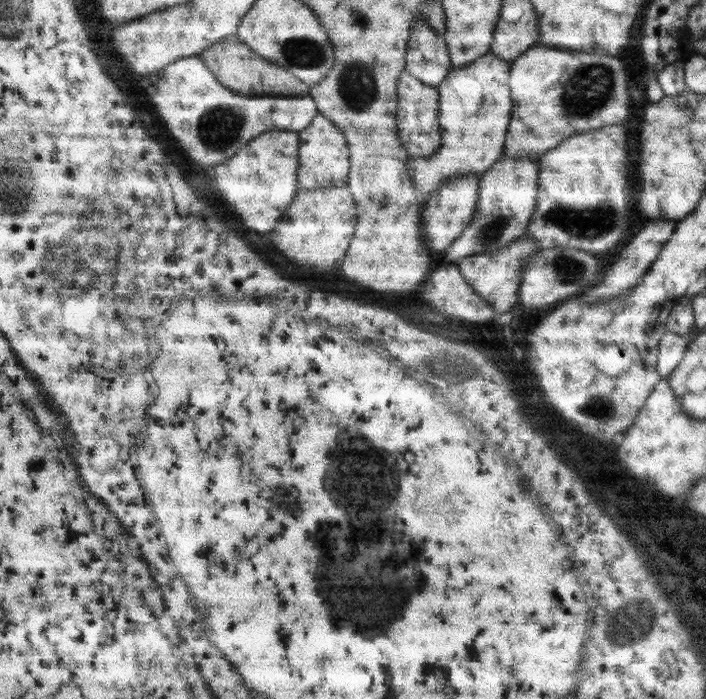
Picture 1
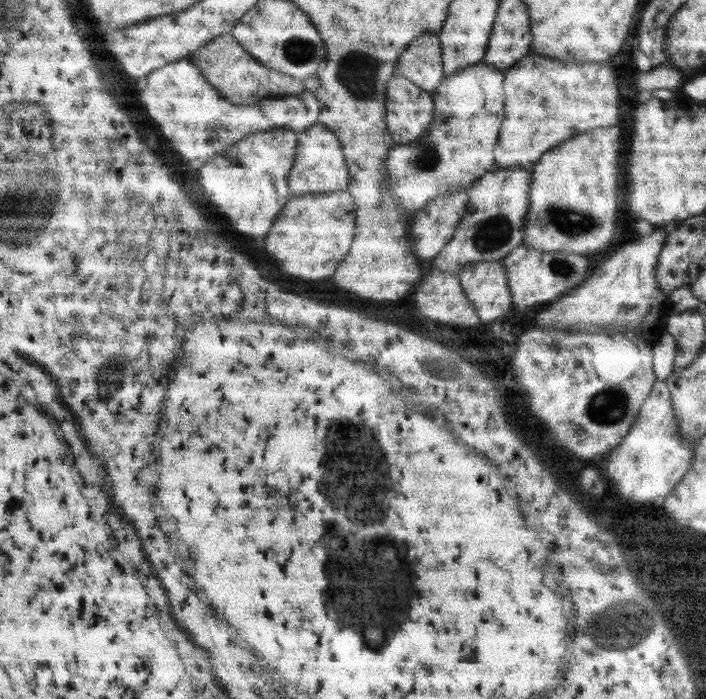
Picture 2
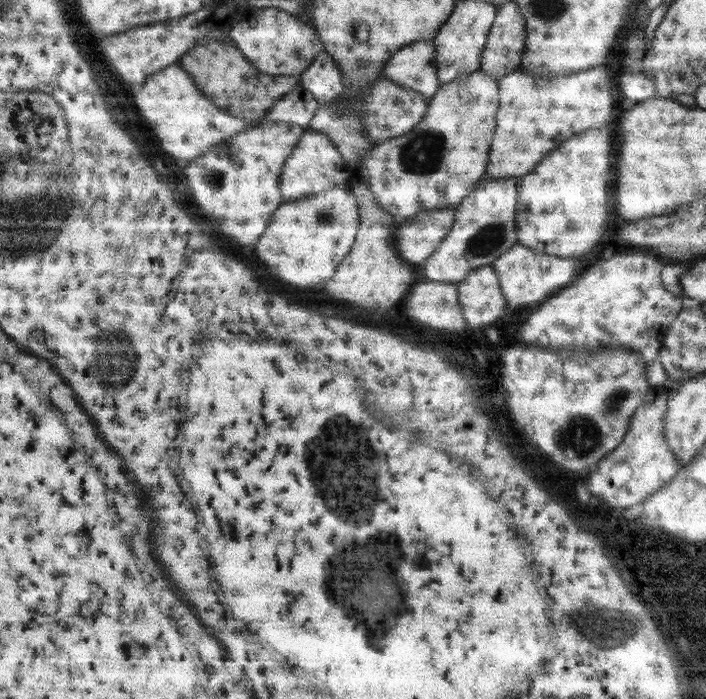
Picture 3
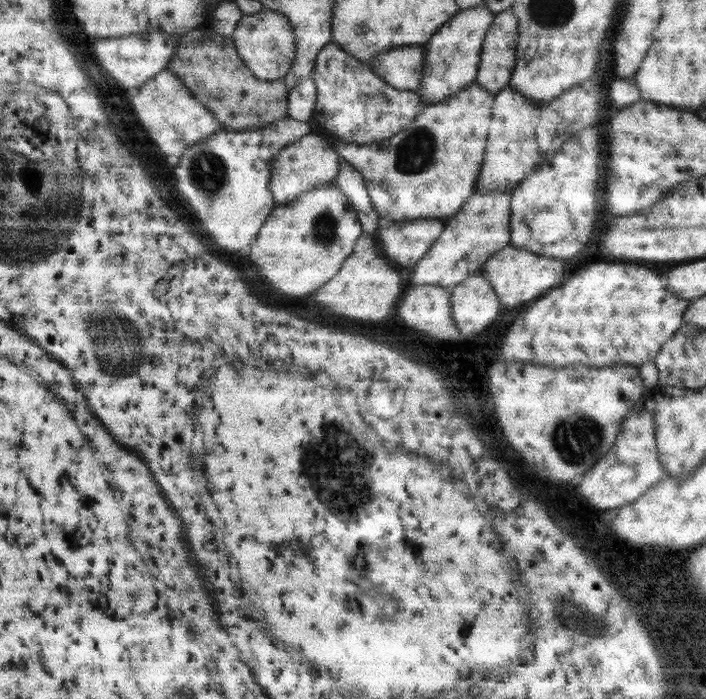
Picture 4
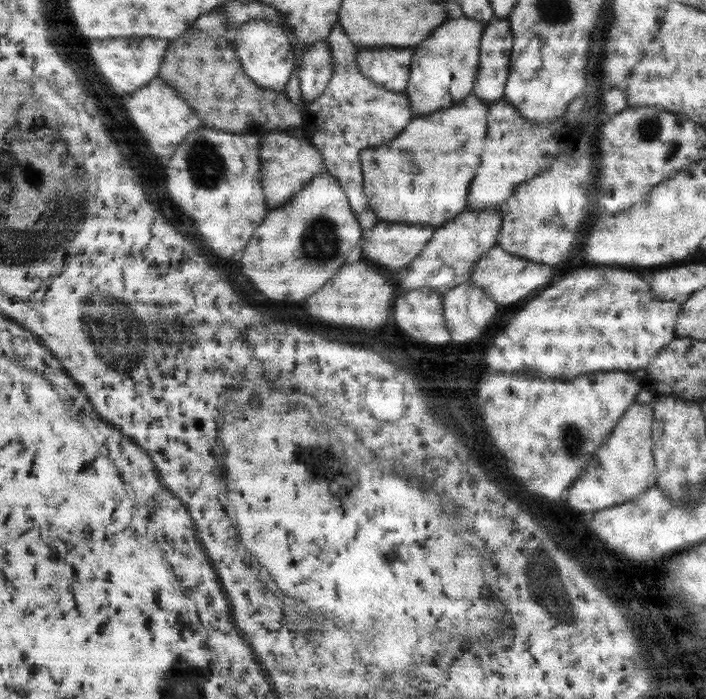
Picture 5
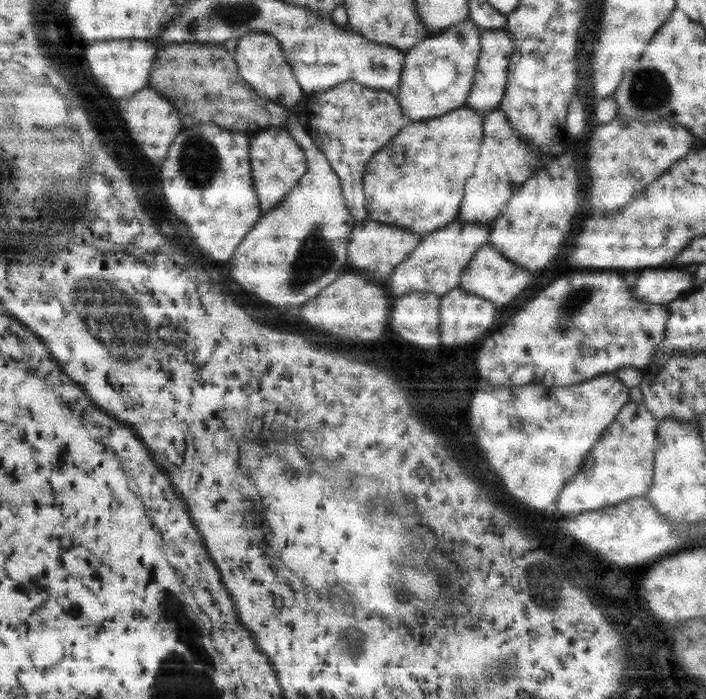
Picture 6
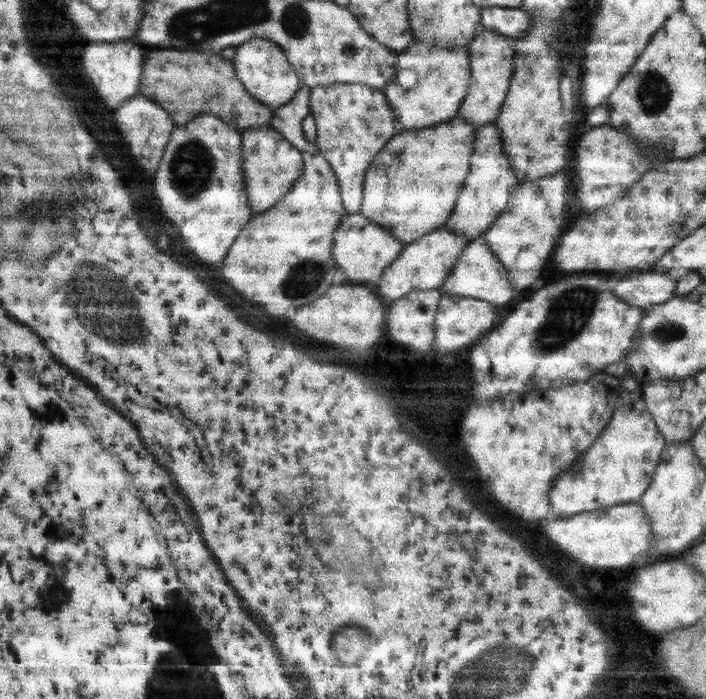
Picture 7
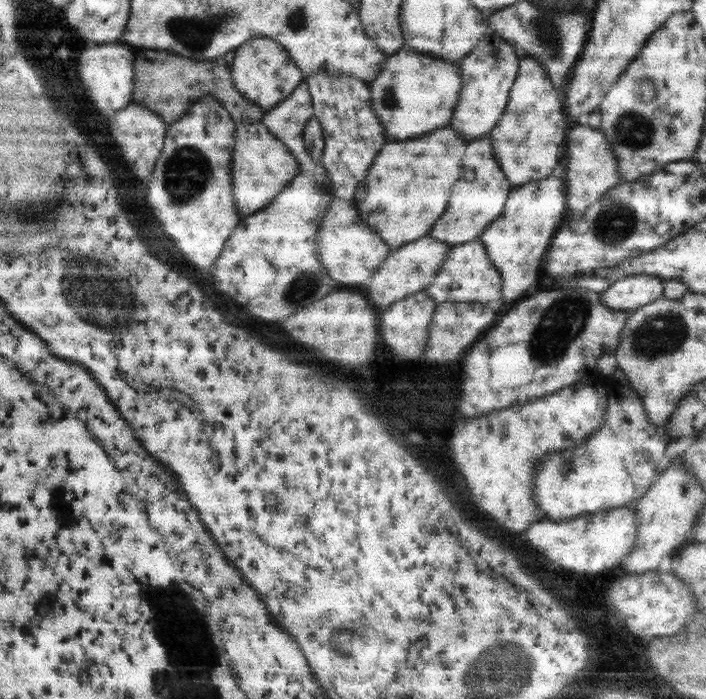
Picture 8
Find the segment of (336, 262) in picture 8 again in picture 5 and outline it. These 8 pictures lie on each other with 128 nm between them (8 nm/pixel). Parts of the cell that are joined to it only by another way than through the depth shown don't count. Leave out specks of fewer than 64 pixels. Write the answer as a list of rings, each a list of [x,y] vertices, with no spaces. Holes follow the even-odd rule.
[[[378,220],[375,226],[363,233],[360,243],[360,252],[363,259],[371,264],[383,266],[387,270],[401,271],[411,262],[417,253],[427,244],[431,238],[434,228],[430,226],[409,225],[405,223],[394,223]]]

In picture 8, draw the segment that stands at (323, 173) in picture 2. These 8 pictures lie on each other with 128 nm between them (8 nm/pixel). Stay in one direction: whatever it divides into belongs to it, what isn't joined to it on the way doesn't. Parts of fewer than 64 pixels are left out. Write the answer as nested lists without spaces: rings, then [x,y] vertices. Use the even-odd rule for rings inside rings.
[[[240,122],[234,125],[234,143],[231,149],[232,195],[235,208],[241,216],[253,214],[267,206],[286,184],[299,172],[295,159],[286,146],[275,138],[261,122]]]

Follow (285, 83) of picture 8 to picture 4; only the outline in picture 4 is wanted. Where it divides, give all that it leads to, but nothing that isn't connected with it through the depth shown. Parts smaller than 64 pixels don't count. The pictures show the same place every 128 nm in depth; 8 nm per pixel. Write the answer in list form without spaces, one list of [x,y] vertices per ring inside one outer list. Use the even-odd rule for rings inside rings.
[[[262,6],[258,12],[250,15],[242,13],[236,24],[229,38],[251,74],[262,81],[282,79],[288,73],[295,57],[295,38],[291,34],[290,22],[281,13]]]

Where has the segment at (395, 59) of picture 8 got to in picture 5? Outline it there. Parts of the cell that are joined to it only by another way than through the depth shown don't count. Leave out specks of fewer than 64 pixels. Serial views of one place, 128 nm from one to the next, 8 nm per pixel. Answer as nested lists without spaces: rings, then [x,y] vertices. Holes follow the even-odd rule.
[[[464,15],[449,18],[439,24],[427,39],[411,49],[410,72],[403,93],[416,116],[453,106],[472,93],[484,26],[482,22]]]

